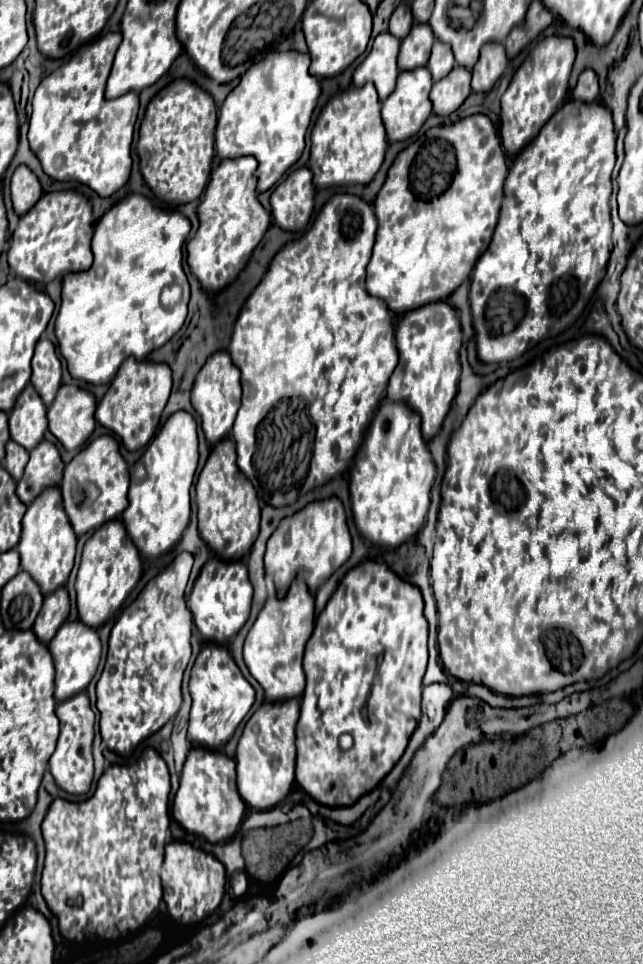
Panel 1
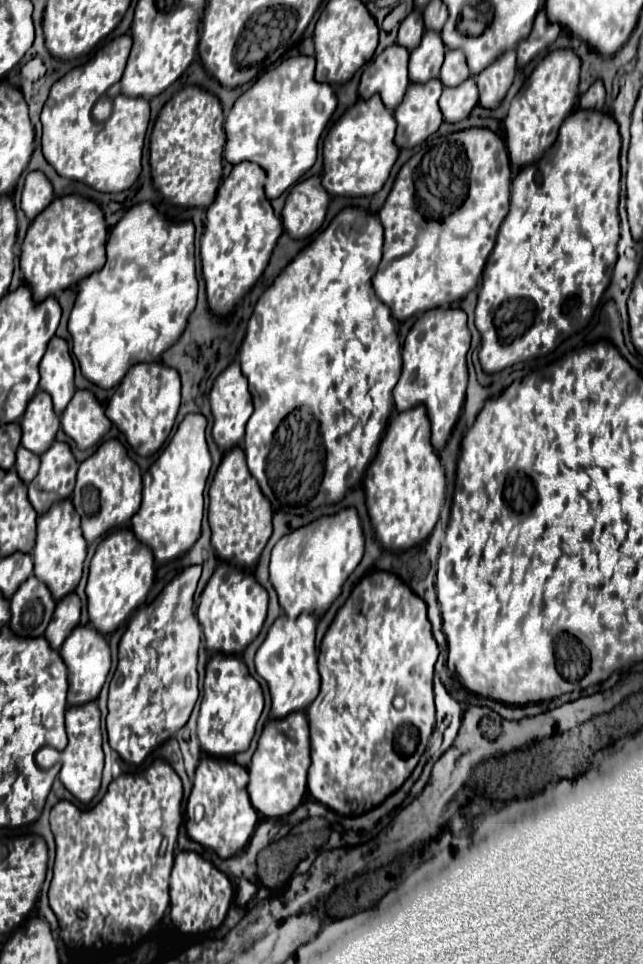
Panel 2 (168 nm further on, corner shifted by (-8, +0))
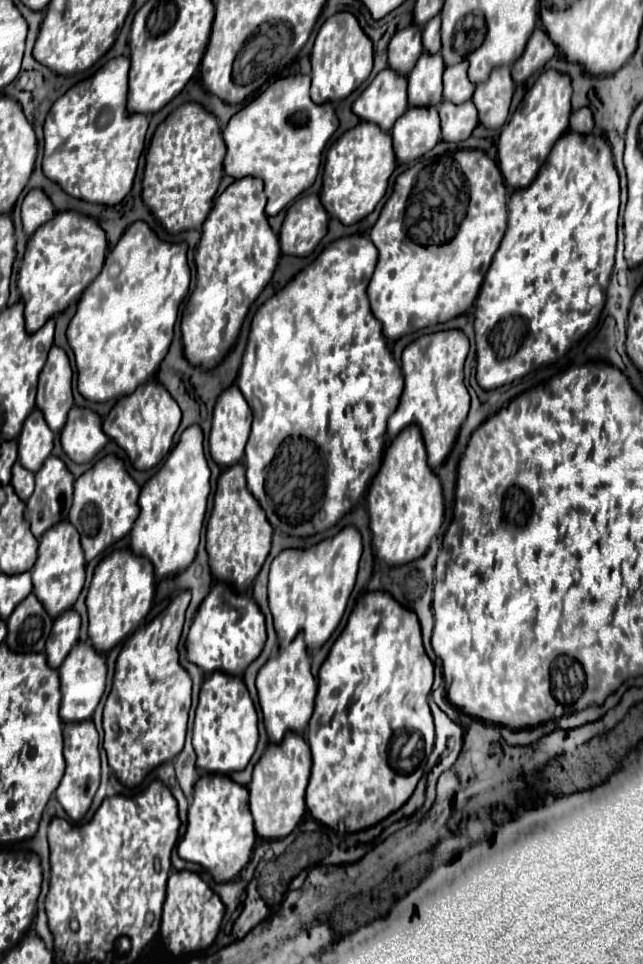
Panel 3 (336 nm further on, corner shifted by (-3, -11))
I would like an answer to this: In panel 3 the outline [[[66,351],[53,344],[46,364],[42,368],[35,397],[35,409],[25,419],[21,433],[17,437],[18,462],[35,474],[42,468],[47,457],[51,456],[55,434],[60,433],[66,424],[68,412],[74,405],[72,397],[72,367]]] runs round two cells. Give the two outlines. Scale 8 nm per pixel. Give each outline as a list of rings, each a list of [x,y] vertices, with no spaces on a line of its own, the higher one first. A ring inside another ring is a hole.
[[[53,344],[50,348],[46,364],[42,368],[37,386],[37,397],[35,397],[35,408],[44,414],[44,419],[55,434],[60,433],[66,424],[68,412],[74,405],[72,397],[72,367],[66,351]]]
[[[35,408],[25,419],[17,437],[18,462],[35,474],[42,468],[53,450],[55,433],[50,430],[44,414]]]

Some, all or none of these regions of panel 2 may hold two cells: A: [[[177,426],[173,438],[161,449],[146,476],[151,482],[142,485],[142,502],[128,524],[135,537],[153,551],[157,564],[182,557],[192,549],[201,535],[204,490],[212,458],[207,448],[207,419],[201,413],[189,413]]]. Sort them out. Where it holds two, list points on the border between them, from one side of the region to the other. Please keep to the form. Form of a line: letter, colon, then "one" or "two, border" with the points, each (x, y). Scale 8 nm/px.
A: one

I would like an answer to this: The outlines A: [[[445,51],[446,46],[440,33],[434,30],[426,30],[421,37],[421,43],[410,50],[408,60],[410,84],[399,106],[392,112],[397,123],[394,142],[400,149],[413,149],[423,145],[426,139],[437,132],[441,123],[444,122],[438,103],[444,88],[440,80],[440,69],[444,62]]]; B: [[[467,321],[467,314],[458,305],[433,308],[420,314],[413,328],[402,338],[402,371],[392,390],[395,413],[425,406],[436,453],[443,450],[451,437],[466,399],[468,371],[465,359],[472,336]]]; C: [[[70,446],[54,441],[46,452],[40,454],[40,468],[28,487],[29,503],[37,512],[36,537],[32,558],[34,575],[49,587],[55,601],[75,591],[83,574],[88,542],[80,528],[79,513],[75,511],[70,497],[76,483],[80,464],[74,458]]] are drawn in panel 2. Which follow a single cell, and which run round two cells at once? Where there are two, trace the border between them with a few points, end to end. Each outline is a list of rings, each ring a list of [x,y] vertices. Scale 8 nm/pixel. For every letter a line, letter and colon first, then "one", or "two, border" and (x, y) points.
A: two, border (439, 79), (432, 77), (423, 82), (410, 82)
B: one
C: two, border (69, 498), (65, 497), (55, 501), (43, 513), (38, 515)

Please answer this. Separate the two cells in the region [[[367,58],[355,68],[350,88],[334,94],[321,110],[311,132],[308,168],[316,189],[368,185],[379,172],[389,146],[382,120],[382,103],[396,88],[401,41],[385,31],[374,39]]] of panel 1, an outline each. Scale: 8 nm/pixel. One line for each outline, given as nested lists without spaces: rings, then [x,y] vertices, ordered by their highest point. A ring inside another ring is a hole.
[[[385,31],[374,39],[367,58],[355,68],[352,85],[357,88],[373,83],[382,103],[396,88],[400,74],[398,55],[401,41]]]
[[[373,83],[365,84],[360,88],[351,85],[350,88],[334,94],[321,110],[316,121],[311,132],[311,157],[307,165],[312,173],[314,187],[318,190],[354,184],[368,185],[379,172],[385,158],[385,151],[389,146],[382,120],[382,102],[379,101]]]

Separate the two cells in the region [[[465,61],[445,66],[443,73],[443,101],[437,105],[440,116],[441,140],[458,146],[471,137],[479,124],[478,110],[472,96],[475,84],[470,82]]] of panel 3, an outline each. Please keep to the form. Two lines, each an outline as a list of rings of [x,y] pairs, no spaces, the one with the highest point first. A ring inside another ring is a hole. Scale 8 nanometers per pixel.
[[[465,61],[456,65],[445,66],[443,73],[443,100],[454,104],[471,101],[475,84],[470,82],[467,74],[468,64]]]
[[[443,100],[437,105],[440,116],[441,140],[458,146],[460,142],[471,137],[479,124],[478,110],[474,102],[466,101],[454,104]]]

